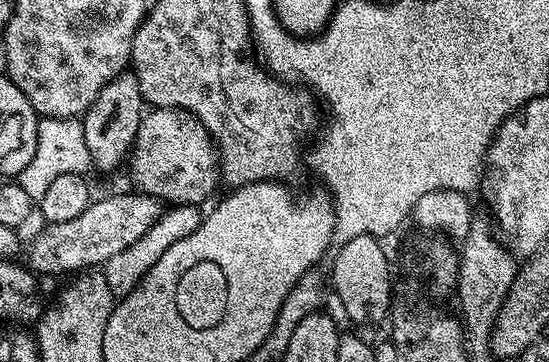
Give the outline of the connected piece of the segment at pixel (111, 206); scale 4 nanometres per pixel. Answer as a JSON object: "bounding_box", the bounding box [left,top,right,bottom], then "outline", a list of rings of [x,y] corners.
{"bounding_box":[24,191,162,275],"outline":[[[131,191],[132,193],[116,193],[113,197],[104,197],[93,200],[91,205],[86,207],[86,211],[82,211],[82,215],[78,215],[78,219],[70,219],[67,223],[54,223],[53,225],[45,224],[41,233],[36,233],[32,237],[32,242],[27,242],[24,256],[26,255],[27,268],[31,269],[37,275],[43,273],[68,273],[67,275],[75,275],[81,271],[91,270],[93,267],[103,266],[105,261],[114,259],[114,255],[118,255],[118,251],[126,251],[126,247],[130,247],[130,243],[136,243],[142,239],[142,235],[146,235],[146,231],[150,231],[150,227],[154,227],[154,223],[158,223],[162,212],[162,203],[157,197],[151,197],[139,191]]]}

